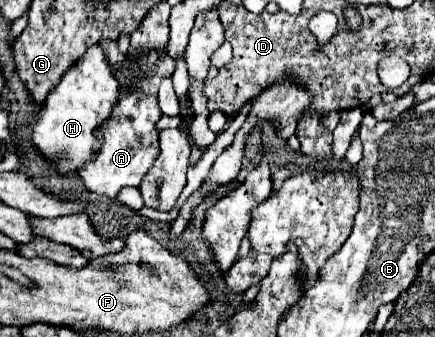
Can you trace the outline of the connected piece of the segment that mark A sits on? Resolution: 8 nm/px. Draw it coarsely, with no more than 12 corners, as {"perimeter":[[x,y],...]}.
{"perimeter":[[124,55],[120,99],[78,171],[114,199],[158,157],[156,93],[176,59]]}

